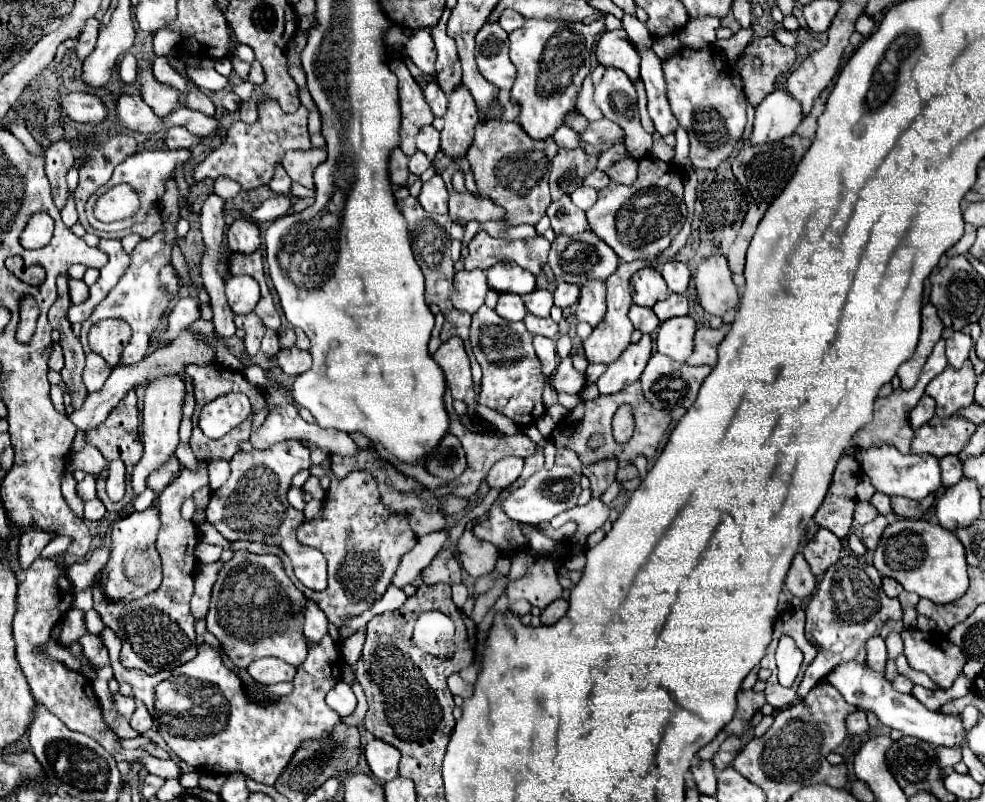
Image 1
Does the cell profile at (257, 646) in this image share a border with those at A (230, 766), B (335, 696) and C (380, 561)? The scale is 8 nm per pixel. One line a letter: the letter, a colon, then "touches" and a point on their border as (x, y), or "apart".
A: touches (305, 657)
B: apart
C: touches (282, 565)

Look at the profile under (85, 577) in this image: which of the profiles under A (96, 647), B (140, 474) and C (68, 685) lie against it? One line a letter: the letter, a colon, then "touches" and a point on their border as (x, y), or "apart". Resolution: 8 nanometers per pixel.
A: apart
B: apart
C: touches (70, 582)

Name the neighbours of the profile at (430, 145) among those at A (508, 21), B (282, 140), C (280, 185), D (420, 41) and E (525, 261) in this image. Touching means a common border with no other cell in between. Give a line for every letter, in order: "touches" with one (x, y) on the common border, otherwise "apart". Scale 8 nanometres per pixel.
A: apart
B: apart
C: apart
D: apart
E: apart

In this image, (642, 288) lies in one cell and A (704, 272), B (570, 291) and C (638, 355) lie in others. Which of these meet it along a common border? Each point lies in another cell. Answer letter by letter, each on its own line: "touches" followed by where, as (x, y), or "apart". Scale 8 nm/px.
A: apart
B: apart
C: apart

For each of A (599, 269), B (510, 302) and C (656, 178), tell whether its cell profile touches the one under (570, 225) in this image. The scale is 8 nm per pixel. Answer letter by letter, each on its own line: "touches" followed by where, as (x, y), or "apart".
A: touches (572, 235)
B: apart
C: touches (587, 219)

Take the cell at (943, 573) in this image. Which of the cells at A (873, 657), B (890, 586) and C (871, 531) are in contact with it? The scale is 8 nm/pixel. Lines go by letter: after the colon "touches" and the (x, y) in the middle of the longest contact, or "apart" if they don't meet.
A: apart
B: touches (895, 580)
C: touches (881, 534)

